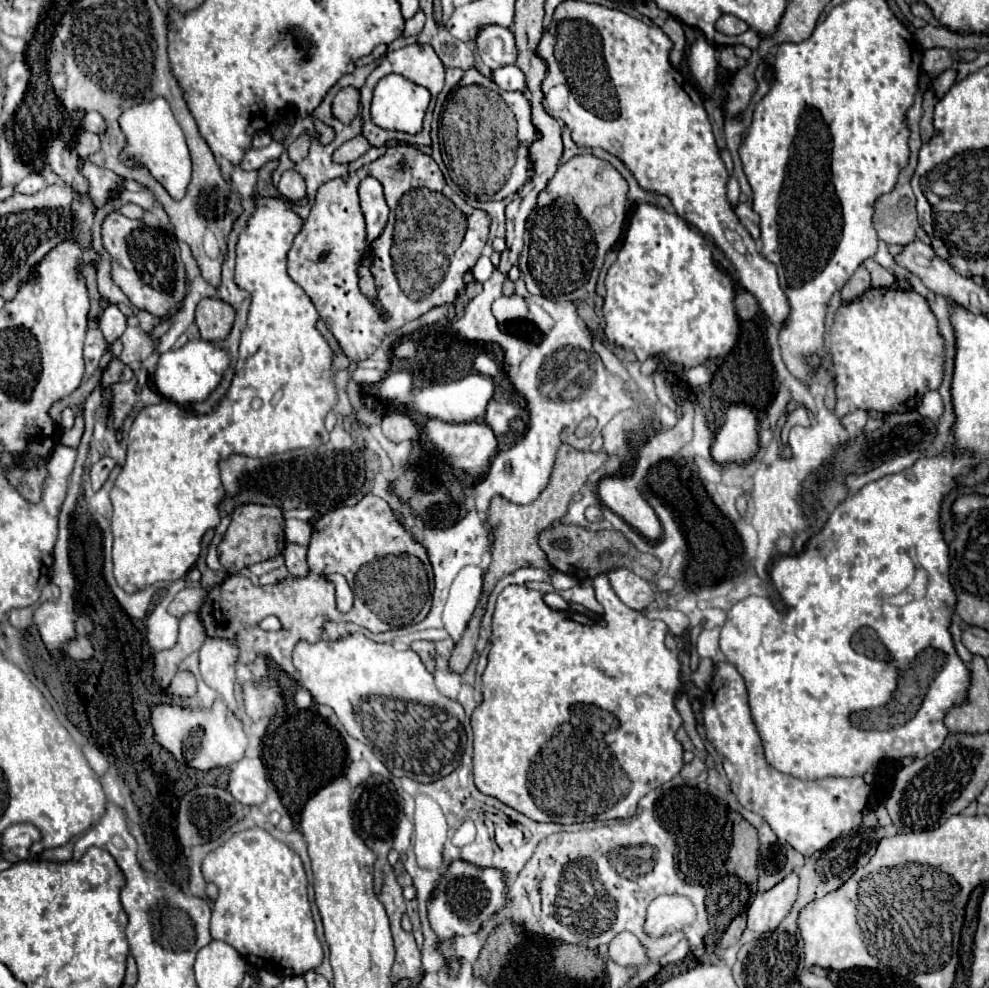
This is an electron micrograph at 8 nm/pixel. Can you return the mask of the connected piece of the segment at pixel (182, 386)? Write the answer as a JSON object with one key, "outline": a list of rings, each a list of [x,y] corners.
{"outline":[[[190,339],[180,349],[172,349],[160,355],[160,361],[154,371],[154,385],[162,397],[176,405],[190,405],[200,403],[210,397],[210,393],[218,387],[224,377],[224,371],[230,365],[230,351],[214,341],[204,339]]]}

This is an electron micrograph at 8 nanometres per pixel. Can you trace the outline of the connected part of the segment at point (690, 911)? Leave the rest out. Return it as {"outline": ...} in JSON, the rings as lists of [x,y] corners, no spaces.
{"outline":[[[660,895],[656,897],[648,911],[644,921],[646,935],[658,939],[668,933],[682,931],[686,925],[690,925],[696,917],[694,905],[682,897],[682,895]]]}

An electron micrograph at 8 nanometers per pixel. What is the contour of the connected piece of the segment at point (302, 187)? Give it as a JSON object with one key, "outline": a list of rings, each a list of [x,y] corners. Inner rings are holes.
{"outline":[[[295,169],[286,171],[278,183],[278,191],[284,199],[292,203],[296,203],[306,197],[306,185],[302,177],[297,173]]]}

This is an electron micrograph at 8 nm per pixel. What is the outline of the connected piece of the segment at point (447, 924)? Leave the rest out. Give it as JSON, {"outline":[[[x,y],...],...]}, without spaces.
{"outline":[[[464,859],[450,863],[440,883],[428,897],[428,921],[436,937],[442,941],[450,937],[464,937],[476,933],[492,915],[496,915],[508,903],[506,875],[496,867],[476,867]]]}

